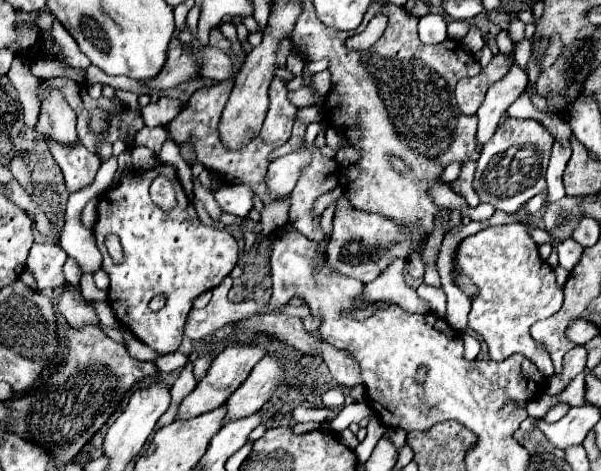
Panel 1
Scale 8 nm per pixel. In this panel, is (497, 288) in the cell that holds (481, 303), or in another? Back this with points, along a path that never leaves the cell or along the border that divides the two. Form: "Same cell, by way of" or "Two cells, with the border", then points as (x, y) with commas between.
Same cell, by way of (491, 305)

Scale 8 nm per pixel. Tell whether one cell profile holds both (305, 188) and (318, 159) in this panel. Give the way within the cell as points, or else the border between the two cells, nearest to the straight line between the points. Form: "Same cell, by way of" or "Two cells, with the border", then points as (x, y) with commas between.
Same cell, by way of (312, 174)

